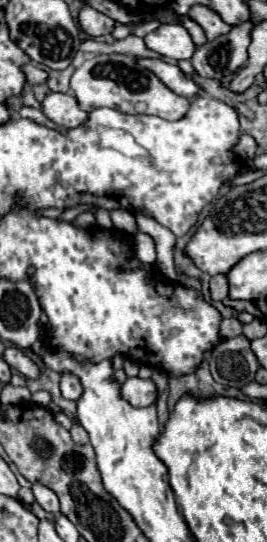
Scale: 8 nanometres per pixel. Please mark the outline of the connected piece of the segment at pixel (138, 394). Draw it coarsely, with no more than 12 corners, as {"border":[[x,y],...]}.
{"border":[[127,378],[121,394],[141,408],[157,402],[157,386],[149,380]]}

